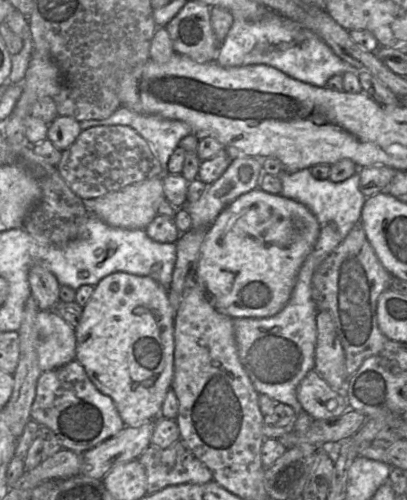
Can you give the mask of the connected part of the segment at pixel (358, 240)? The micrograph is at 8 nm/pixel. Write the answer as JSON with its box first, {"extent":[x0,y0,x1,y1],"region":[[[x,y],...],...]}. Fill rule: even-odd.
{"extent":[312,221,391,381],"region":[[[360,221],[312,276],[312,297],[317,311],[326,311],[331,315],[343,347],[347,381],[365,359],[379,355],[388,340],[379,329],[377,302],[380,294],[390,287],[391,276],[375,254]]]}

